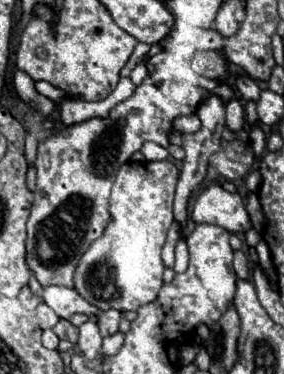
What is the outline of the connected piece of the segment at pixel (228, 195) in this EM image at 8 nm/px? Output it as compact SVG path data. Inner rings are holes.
M219 184L205 188L195 200L191 218L195 222L217 224L233 234L245 234L252 228L249 214L237 192L227 192Z

